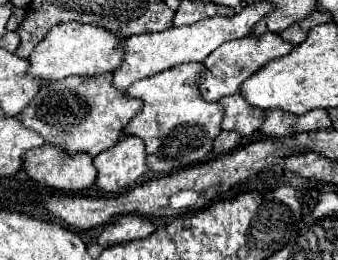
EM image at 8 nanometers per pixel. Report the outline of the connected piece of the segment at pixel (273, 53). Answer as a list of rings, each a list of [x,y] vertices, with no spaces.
[[[265,32],[261,36],[245,36],[245,38],[239,38],[239,40],[231,40],[227,44],[221,44],[203,62],[205,68],[207,68],[207,72],[205,72],[205,78],[203,78],[201,86],[199,86],[199,90],[203,92],[203,98],[207,98],[209,102],[219,102],[223,96],[237,94],[239,88],[241,88],[241,84],[249,76],[253,76],[267,62],[271,62],[271,60],[275,60],[279,56],[289,54],[293,48],[295,46],[291,42],[285,42],[279,34],[271,34],[271,32]]]

